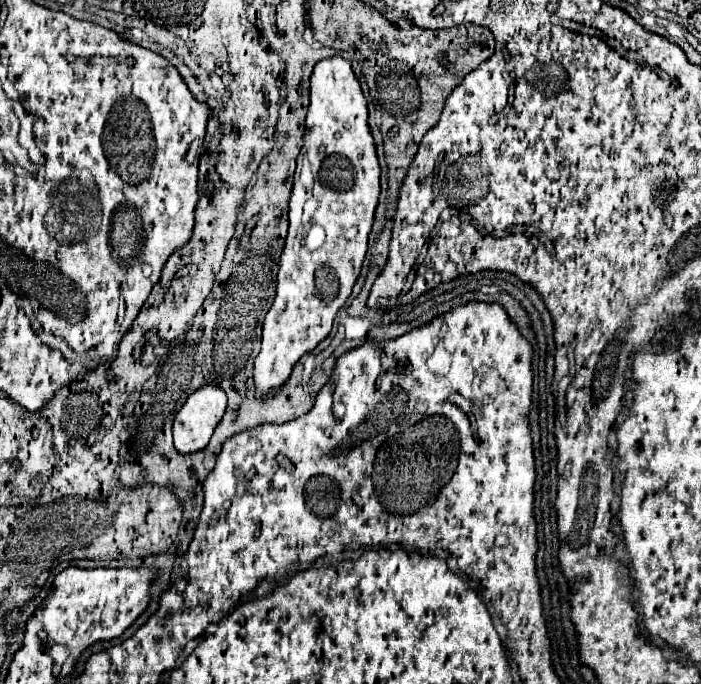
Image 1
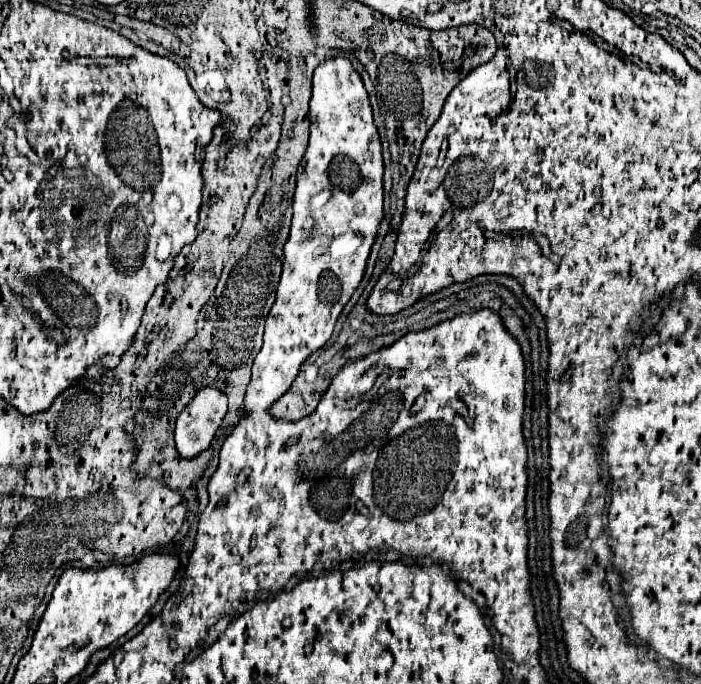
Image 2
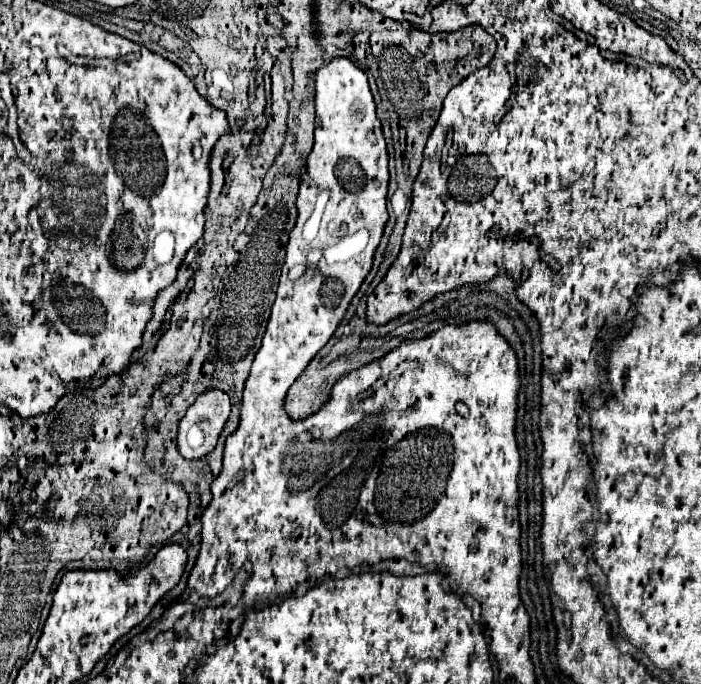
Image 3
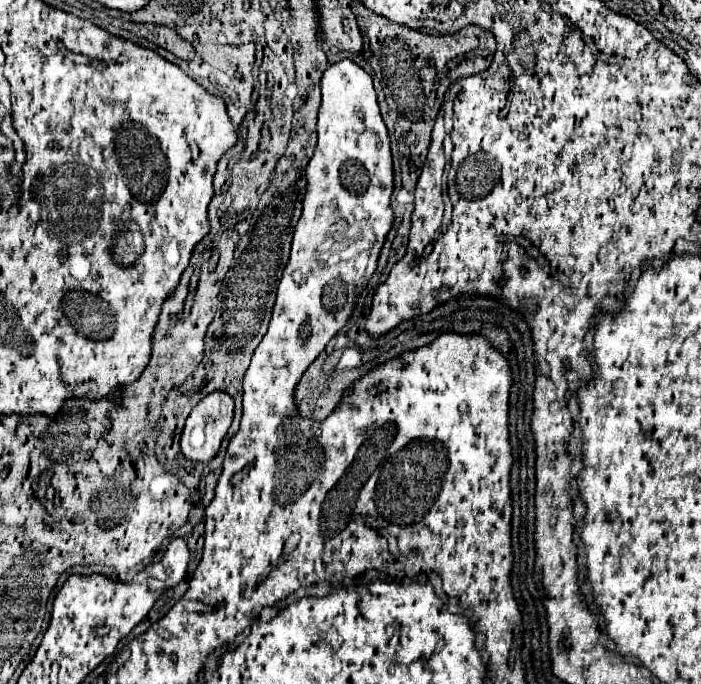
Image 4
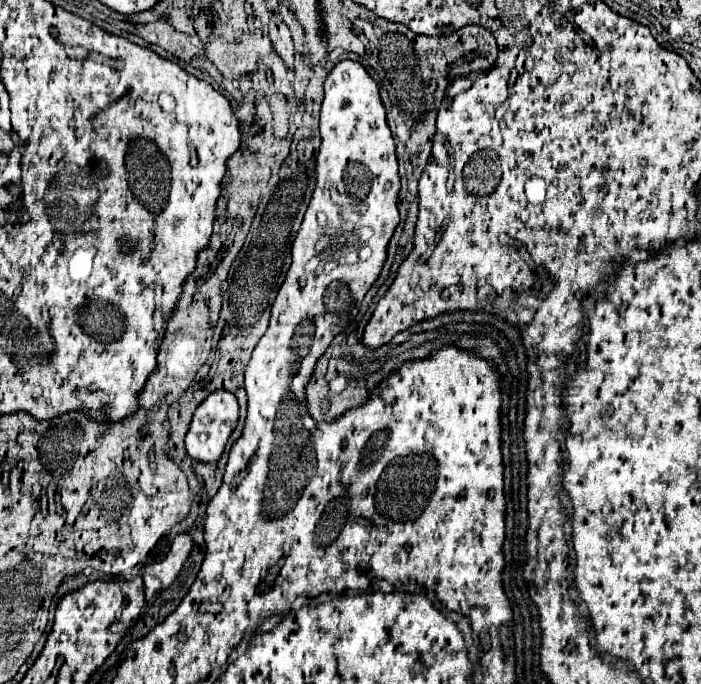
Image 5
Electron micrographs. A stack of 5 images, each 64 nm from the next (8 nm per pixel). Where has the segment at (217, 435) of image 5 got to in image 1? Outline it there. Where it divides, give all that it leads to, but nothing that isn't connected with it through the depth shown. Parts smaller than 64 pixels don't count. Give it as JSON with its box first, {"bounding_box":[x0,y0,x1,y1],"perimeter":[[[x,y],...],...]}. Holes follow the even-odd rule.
{"bounding_box":[174,386,226,454],"perimeter":[[[202,386],[188,396],[174,420],[174,446],[180,454],[194,454],[208,446],[226,410],[226,394],[218,386]]]}

